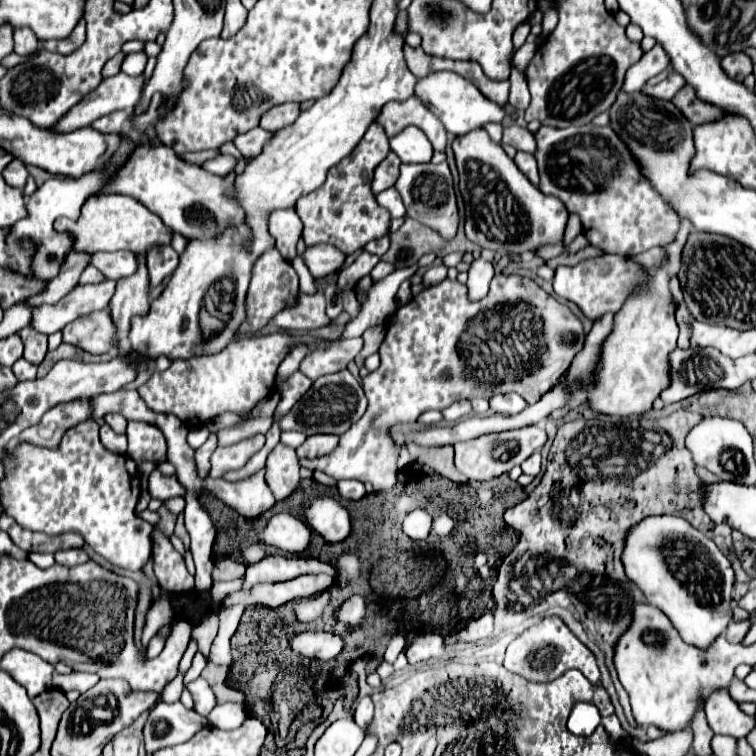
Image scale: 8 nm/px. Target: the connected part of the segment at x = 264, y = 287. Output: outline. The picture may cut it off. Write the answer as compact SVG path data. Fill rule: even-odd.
M275 248L261 254L253 264L253 276L251 276L251 284L249 284L249 292L247 292L249 322L245 322L245 326L241 326L239 334L259 332L277 314L277 310L281 310L281 306L285 306L285 302L289 302L289 296L293 298L293 294L297 294L297 272L293 270L293 266L287 260L283 260Z

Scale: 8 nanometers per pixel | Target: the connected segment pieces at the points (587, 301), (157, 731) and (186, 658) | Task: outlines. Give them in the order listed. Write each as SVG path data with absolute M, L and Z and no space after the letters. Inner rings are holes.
M605 254L601 258L579 262L573 268L559 266L555 270L553 290L557 296L575 302L587 318L595 320L603 312L619 312L621 310L621 306L625 304L625 298L633 290L633 282L637 282L637 270L641 270L641 266L631 262L631 258L617 256L617 254Z
M159 702L143 728L145 748L155 752L161 746L175 746L193 738L205 726L209 726L209 720L195 710L187 710L181 702Z
M191 640L191 642L189 642L189 648L185 650L185 654L183 654L183 658L181 658L181 664L179 664L179 672L181 672L181 674L185 674L185 672L189 670L195 652L197 652L197 644Z

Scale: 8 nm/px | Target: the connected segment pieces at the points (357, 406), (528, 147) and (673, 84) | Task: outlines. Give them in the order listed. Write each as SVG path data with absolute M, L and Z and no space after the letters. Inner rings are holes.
M341 370L315 380L313 386L305 392L305 396L301 396L301 400L291 408L291 412L285 418L281 418L279 426L281 430L297 430L303 432L305 436L315 436L315 434L341 436L365 414L365 408L367 408L367 398L357 378L349 370Z
M521 126L505 128L505 130L503 130L503 144L509 144L509 146L513 146L515 150L529 152L529 154L533 154L533 152L537 150L535 136L533 136L527 128L521 128Z
M669 74L661 84L657 86L645 86L645 94L651 98L661 98L661 100L671 100L679 88L685 86L685 80L679 74Z

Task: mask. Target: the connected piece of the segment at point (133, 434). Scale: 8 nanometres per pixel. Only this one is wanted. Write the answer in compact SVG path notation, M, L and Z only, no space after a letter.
M127 422L127 438L129 438L129 450L127 454L137 458L165 458L167 456L167 444L163 432L145 422Z

